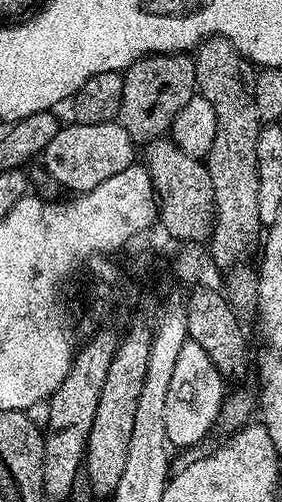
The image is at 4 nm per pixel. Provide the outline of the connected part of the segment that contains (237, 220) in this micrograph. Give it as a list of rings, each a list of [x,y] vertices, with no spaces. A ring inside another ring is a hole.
[[[205,38],[195,47],[194,61],[199,97],[210,100],[216,117],[214,144],[210,144],[206,159],[210,184],[214,184],[210,258],[215,265],[236,268],[247,263],[244,261],[255,250],[257,253],[262,238],[258,216],[258,136],[262,123],[254,105],[257,71],[228,38]]]

